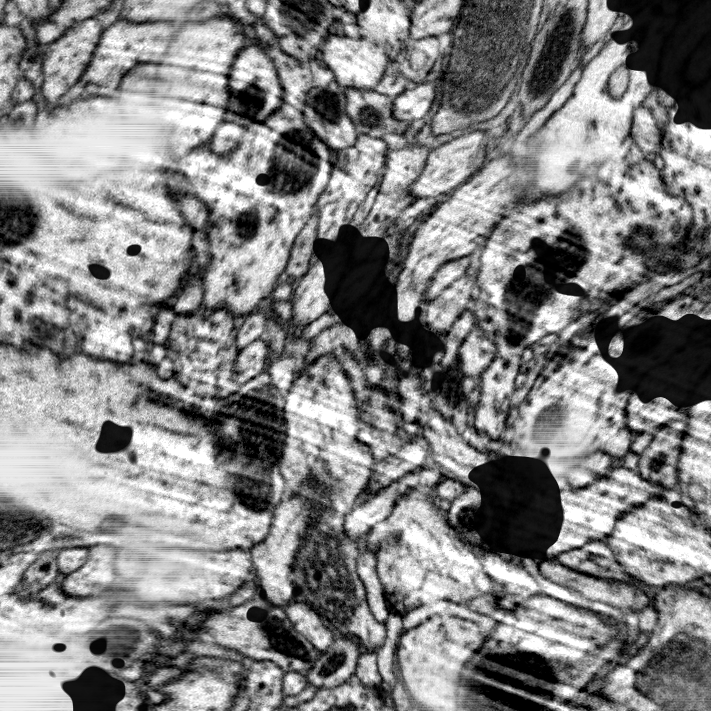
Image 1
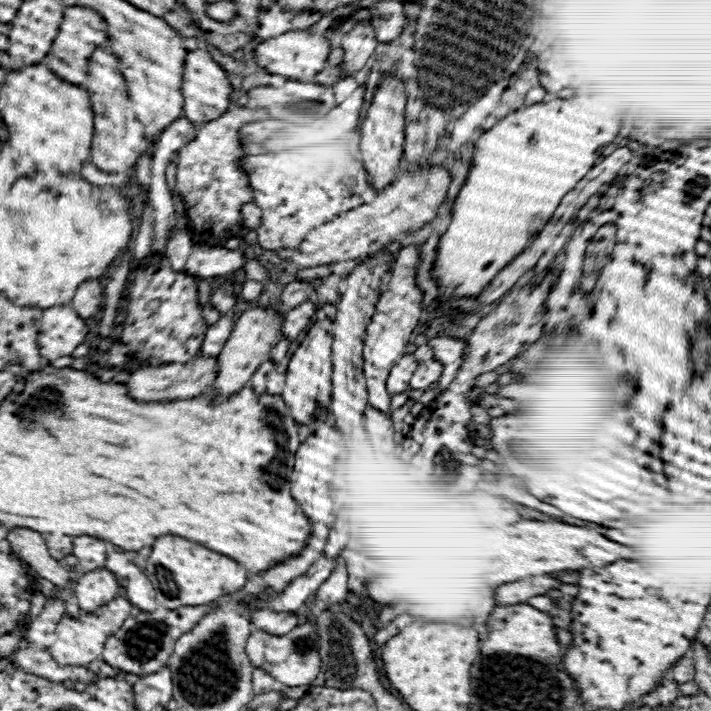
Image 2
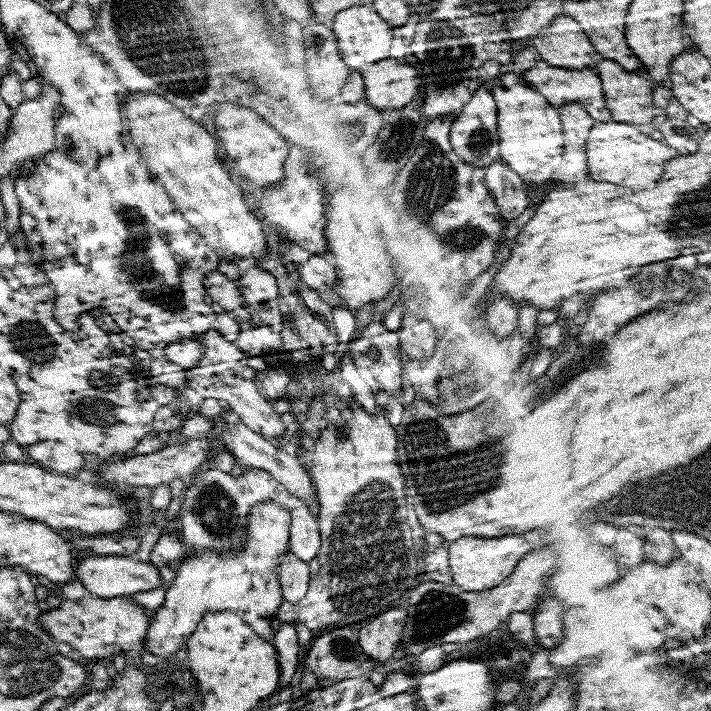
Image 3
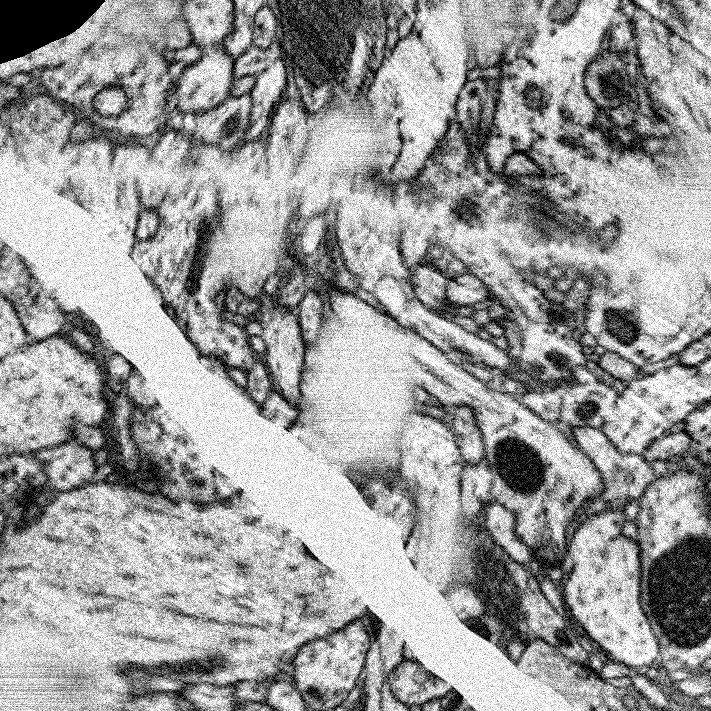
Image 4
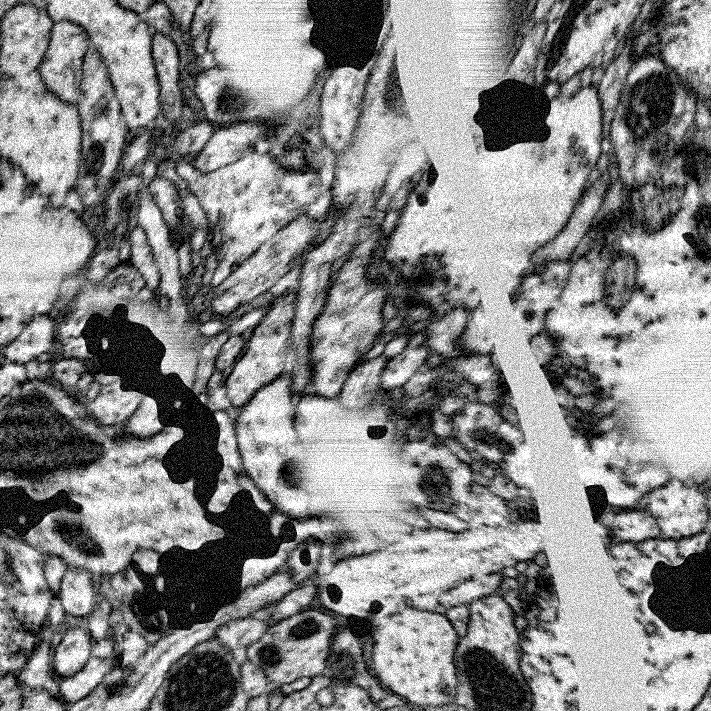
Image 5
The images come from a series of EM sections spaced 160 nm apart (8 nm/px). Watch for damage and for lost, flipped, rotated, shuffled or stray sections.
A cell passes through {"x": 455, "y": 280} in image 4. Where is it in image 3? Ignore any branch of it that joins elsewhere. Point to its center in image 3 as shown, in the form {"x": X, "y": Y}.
{"x": 185, "y": 352}

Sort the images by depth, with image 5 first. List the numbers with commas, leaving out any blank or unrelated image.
5, 2, 4, 1, 3

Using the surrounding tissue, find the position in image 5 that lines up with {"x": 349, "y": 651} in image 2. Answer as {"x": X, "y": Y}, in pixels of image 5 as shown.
{"x": 347, "y": 639}

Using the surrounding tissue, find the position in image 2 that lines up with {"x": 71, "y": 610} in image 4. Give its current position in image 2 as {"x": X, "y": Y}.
{"x": 21, "y": 460}

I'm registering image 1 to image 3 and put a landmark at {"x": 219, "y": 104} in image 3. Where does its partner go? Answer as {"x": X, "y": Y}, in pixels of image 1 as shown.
{"x": 506, "y": 119}

